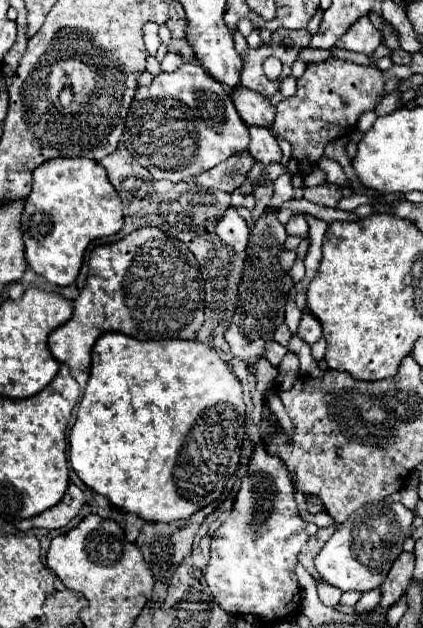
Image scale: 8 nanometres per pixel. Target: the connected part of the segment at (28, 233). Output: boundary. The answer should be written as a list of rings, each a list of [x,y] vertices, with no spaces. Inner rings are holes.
[[[56,157],[34,169],[32,191],[24,199],[22,233],[30,269],[54,285],[74,283],[84,251],[92,239],[114,235],[122,229],[122,201],[108,183],[106,169],[92,159]]]

